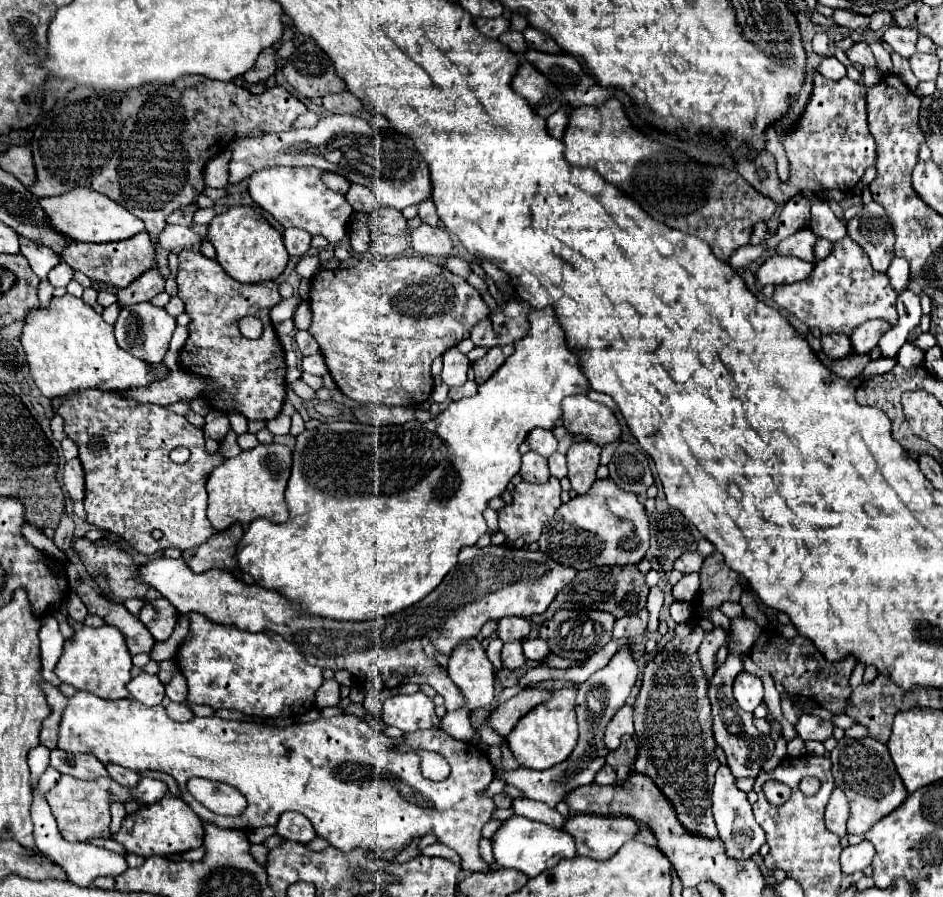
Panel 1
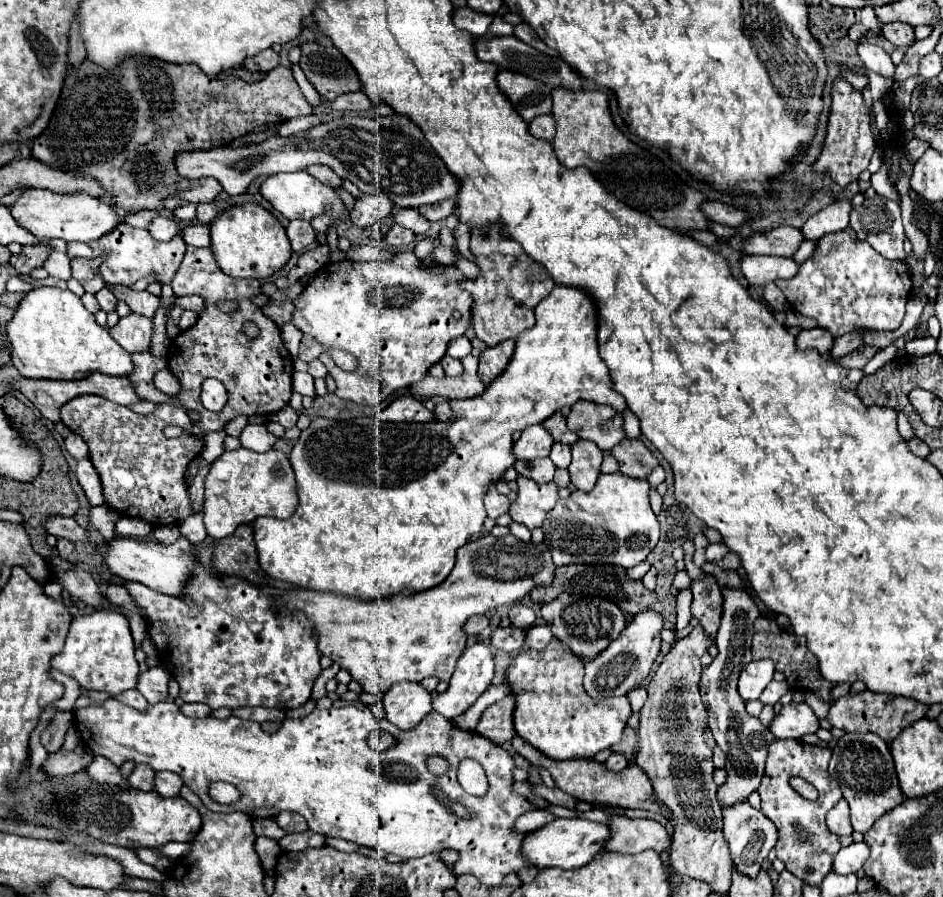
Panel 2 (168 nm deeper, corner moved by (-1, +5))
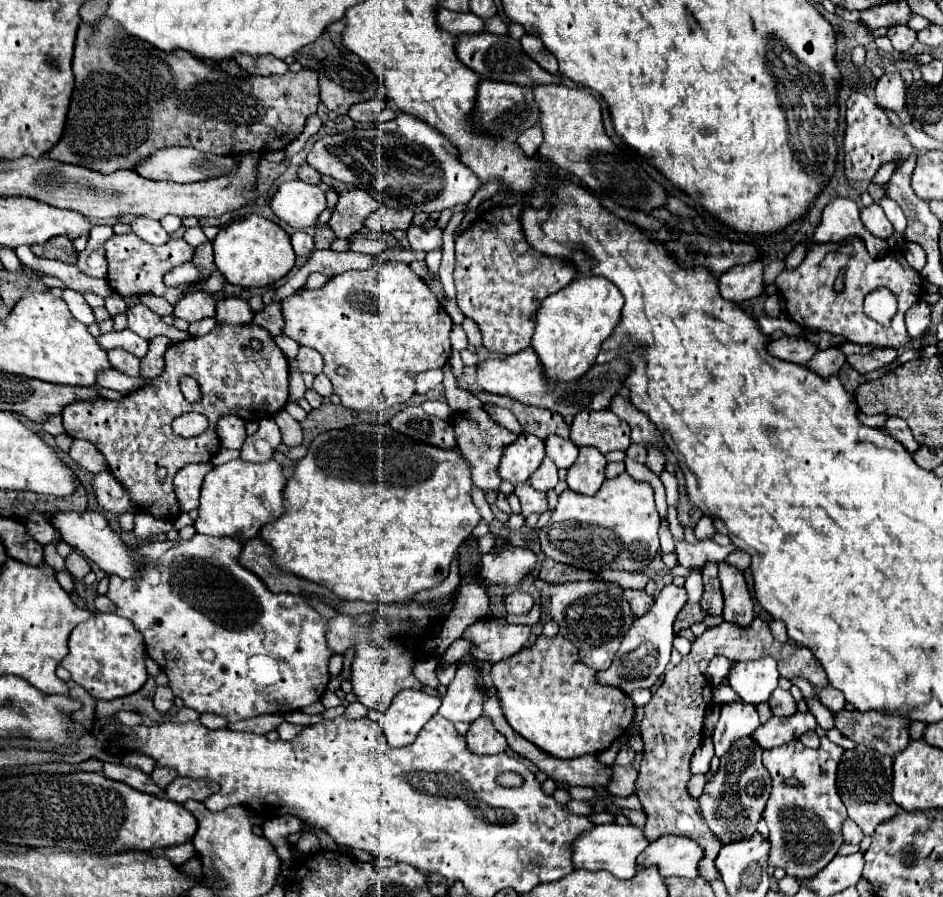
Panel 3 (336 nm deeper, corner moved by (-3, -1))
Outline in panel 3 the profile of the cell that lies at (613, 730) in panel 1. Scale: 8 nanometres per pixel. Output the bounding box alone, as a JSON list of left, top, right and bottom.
[491,635,635,759]

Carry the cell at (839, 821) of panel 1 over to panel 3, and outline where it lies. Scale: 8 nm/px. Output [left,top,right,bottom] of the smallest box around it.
[843,819,863,845]

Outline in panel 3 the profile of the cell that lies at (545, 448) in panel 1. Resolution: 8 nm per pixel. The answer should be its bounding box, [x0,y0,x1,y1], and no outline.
[499,433,545,485]

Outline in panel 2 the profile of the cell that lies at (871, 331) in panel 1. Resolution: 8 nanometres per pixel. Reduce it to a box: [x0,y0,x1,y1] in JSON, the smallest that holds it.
[829,331,863,361]

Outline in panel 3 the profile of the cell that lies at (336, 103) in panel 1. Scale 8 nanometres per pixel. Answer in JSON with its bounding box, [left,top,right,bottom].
[349,97,387,123]

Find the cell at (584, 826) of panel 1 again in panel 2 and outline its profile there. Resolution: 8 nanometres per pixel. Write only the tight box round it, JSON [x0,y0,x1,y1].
[607,815,673,855]

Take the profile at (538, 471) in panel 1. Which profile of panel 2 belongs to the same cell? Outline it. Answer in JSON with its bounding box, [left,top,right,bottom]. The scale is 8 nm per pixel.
[515,457,555,483]

